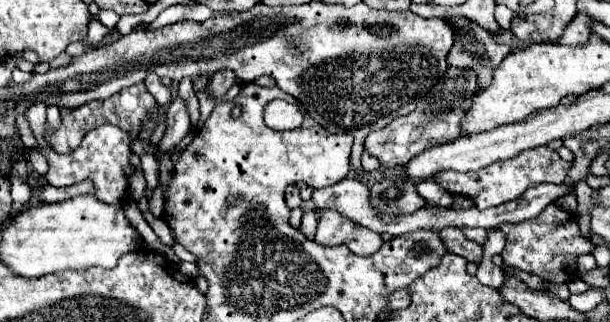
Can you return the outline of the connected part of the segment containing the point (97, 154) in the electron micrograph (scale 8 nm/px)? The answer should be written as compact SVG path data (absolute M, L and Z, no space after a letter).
M33 104L29 110L27 110L27 120L33 128L33 134L35 138L39 140L39 146L41 146L41 152L45 154L45 158L49 160L49 170L45 175L47 182L57 188L71 186L85 180L85 178L91 178L95 186L94 195L99 200L107 202L107 204L117 204L121 206L125 202L125 194L129 190L129 178L127 174L123 172L125 166L129 166L129 154L131 154L131 138L129 134L125 134L123 130L119 130L117 126L113 124L103 124L95 130L91 130L81 146L71 152L71 154L65 154L65 156L59 156L51 146L47 146L45 138L43 138L43 126L46 123L46 110L45 104Z

